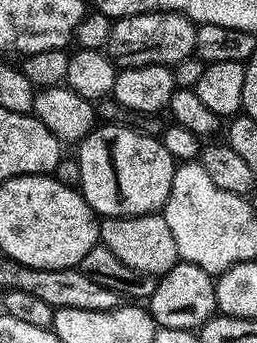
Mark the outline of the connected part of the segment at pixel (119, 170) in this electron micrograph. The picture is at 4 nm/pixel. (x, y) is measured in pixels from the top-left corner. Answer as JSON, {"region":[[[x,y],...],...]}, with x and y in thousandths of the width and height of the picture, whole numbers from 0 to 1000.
{"region":[[[381,362],[350,382],[339,402],[300,417],[296,458],[311,478],[311,563],[319,580],[366,609],[370,624],[397,636],[494,636],[498,630],[529,630],[533,624],[591,624],[626,615],[642,603],[654,583],[654,560],[669,560],[669,513],[685,493],[685,466],[654,443],[654,431],[638,431],[626,408],[576,397],[572,391],[545,388],[541,379],[521,379],[510,367],[451,367],[440,362]]]}

